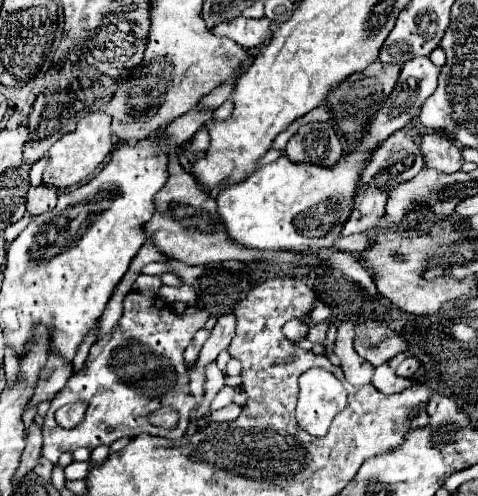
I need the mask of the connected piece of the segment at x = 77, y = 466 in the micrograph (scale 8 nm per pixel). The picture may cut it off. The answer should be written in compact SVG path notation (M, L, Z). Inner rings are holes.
M72 462L70 466L66 466L66 480L78 480L78 478L86 478L86 474L88 474L88 468L90 468L90 464L88 462Z

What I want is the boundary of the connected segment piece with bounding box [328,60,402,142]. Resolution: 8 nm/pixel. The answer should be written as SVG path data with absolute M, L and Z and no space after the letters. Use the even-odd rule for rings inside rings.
M376 60L366 70L352 74L336 90L330 92L328 104L332 108L336 126L350 142L358 142L360 136L366 134L366 124L376 114L376 110L382 106L382 102L388 98L388 94L394 90L400 70L402 70L400 64L382 64L380 60Z

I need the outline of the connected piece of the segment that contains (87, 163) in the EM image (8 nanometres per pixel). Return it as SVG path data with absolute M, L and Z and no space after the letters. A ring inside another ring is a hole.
M92 112L78 122L76 132L64 134L48 152L48 166L42 174L42 182L46 186L54 186L58 190L82 184L84 178L96 172L96 168L104 162L104 158L112 152L112 132L110 132L110 116L104 112Z

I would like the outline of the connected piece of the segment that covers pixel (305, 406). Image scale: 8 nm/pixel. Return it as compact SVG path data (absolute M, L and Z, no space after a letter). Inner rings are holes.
M312 368L299 378L296 420L298 420L300 428L304 428L304 432L308 432L310 436L326 436L332 418L338 414L340 408L346 408L346 400L348 400L346 388L332 372L326 372L322 368Z

